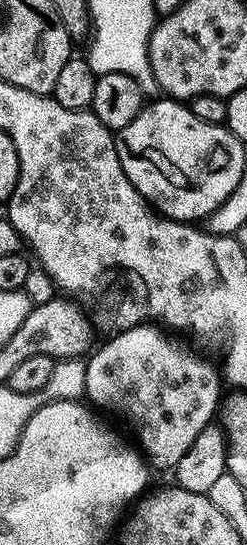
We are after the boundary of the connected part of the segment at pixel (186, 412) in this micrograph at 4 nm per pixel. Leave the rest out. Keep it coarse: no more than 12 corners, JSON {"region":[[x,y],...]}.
{"region":[[150,325],[85,360],[85,398],[123,415],[155,468],[215,422],[215,364]]}

